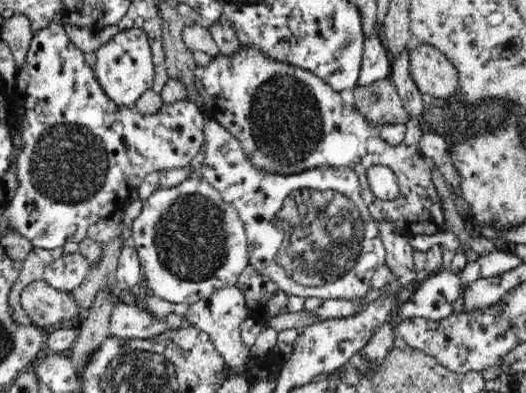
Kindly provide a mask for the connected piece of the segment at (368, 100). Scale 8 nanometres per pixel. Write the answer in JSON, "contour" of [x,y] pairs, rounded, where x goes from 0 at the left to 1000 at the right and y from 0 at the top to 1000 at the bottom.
{"contour":[[[740,196],[713,206],[702,221],[677,219],[671,270],[709,318],[772,316],[778,308],[778,288]]]}

